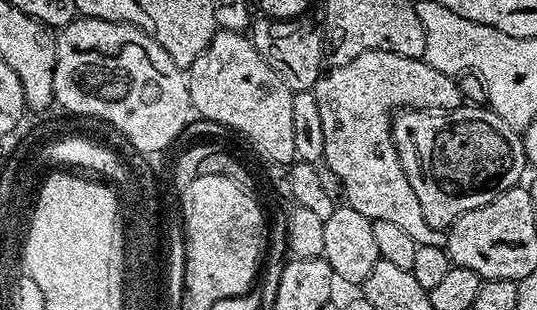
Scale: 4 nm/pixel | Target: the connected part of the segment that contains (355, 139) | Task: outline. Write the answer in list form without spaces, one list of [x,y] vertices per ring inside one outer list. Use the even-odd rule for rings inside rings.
[[[363,52],[359,56],[355,56],[355,60],[351,60],[342,66],[333,66],[326,69],[321,77],[317,79],[316,86],[312,92],[315,100],[319,103],[319,117],[323,123],[323,159],[324,165],[329,165],[329,170],[335,177],[341,181],[341,190],[345,193],[343,198],[344,205],[355,208],[355,212],[363,212],[363,216],[367,216],[371,221],[387,220],[391,224],[395,224],[398,228],[404,228],[410,234],[411,240],[415,240],[418,246],[439,246],[444,247],[447,237],[446,231],[431,228],[431,224],[427,224],[427,220],[423,217],[423,208],[419,208],[419,199],[415,197],[415,188],[411,188],[411,180],[407,180],[407,176],[403,172],[403,164],[397,155],[397,149],[393,143],[393,132],[391,129],[391,119],[395,112],[407,110],[454,110],[456,106],[462,105],[461,90],[457,87],[458,79],[451,74],[439,72],[439,68],[431,68],[431,64],[427,64],[420,58],[408,58],[407,56],[395,56],[395,52]]]

